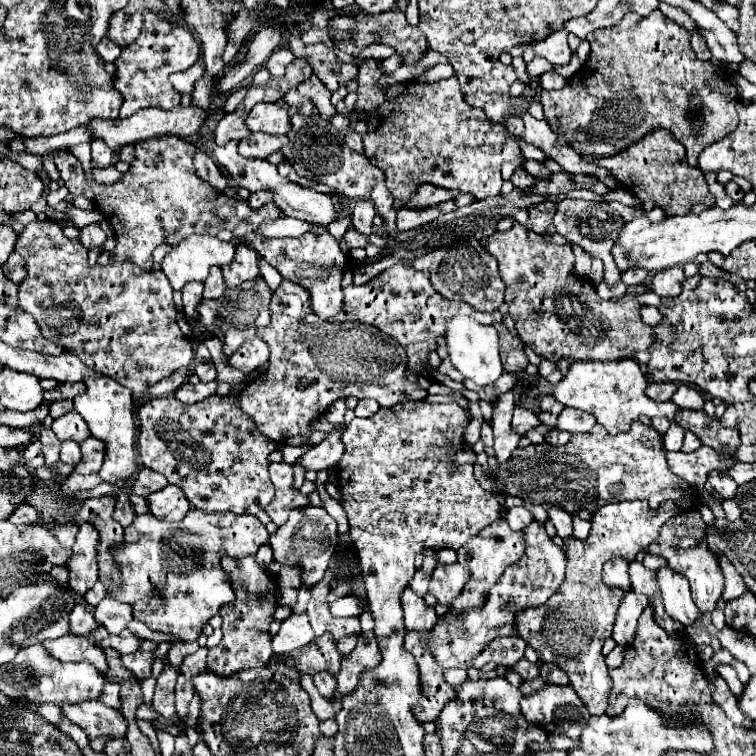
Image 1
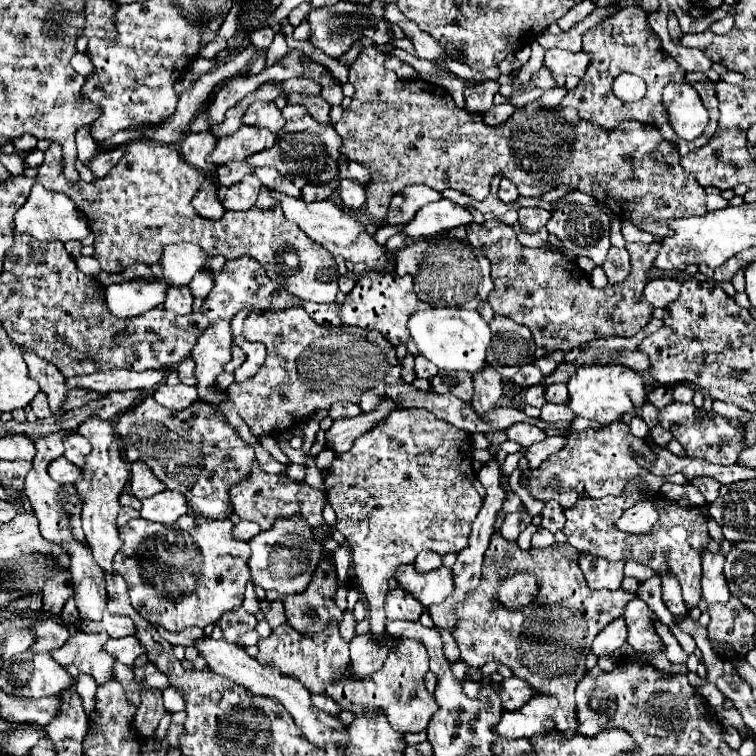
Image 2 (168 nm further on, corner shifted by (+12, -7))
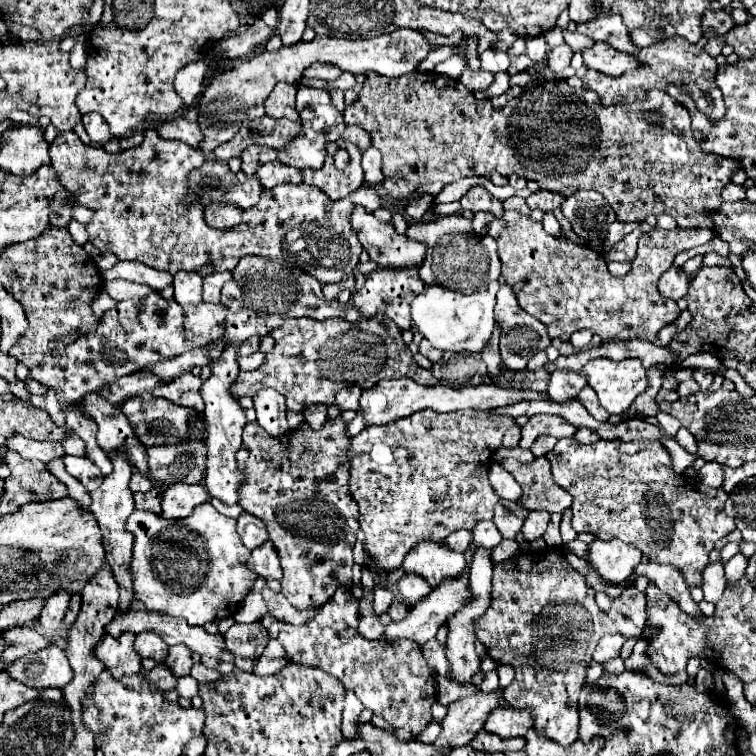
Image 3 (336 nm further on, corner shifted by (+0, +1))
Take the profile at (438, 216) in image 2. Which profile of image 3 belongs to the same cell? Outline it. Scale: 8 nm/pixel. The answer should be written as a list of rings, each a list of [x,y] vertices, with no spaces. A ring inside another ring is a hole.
[[[474,185],[470,187],[470,191],[460,199],[460,205],[462,205],[462,211],[488,211],[492,215],[502,215],[504,209],[502,209],[502,203],[498,199],[494,199],[484,187],[480,185]]]

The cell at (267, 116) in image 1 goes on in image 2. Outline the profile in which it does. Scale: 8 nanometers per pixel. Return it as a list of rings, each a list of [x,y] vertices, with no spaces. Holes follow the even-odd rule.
[[[256,101],[248,107],[248,111],[242,117],[244,125],[254,125],[254,127],[266,127],[274,133],[278,133],[284,127],[284,117],[280,113],[280,109],[274,103],[262,103]]]

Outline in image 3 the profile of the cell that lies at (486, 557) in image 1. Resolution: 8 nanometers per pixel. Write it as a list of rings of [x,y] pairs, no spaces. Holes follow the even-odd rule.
[[[544,547],[540,551],[530,549],[514,555],[506,563],[496,565],[496,583],[492,595],[492,607],[482,615],[476,637],[486,647],[488,655],[500,663],[510,663],[516,669],[514,685],[508,685],[504,695],[510,707],[532,707],[534,729],[556,739],[556,743],[568,747],[578,739],[578,695],[586,681],[586,669],[592,661],[594,647],[608,633],[622,633],[626,637],[640,635],[646,621],[646,595],[634,585],[626,587],[622,595],[612,599],[612,609],[602,611],[596,605],[594,589],[584,583],[584,577],[566,561],[560,549]]]

